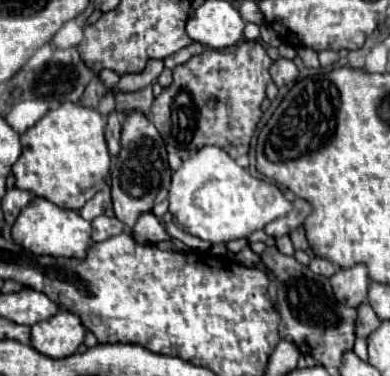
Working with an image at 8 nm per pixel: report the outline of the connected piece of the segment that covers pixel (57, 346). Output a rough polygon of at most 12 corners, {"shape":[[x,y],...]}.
{"shape":[[59,310],[31,326],[31,346],[67,358],[83,344],[77,314]]}

